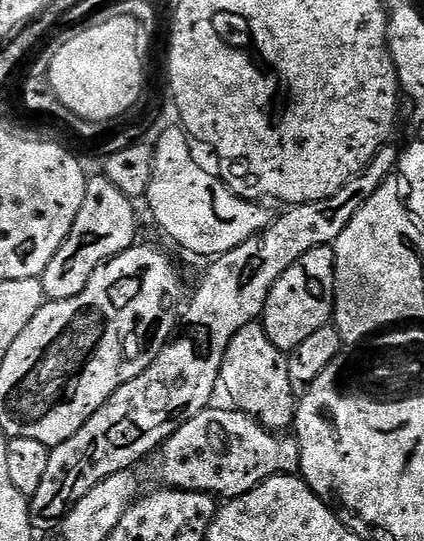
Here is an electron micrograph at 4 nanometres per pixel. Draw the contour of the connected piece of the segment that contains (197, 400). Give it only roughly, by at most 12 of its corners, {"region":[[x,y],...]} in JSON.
{"region":[[381,146],[324,200],[217,255],[136,380],[51,449],[28,500],[65,518],[213,403],[278,277],[395,173]]}

